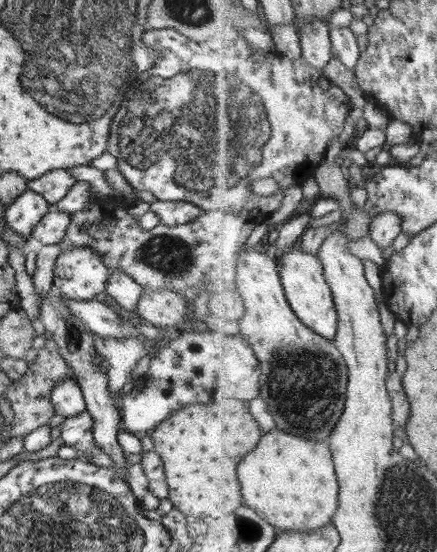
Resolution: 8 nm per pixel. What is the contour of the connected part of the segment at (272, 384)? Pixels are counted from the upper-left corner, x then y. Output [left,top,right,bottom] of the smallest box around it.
[227,243,349,441]

